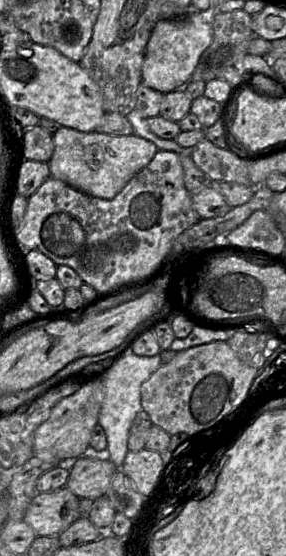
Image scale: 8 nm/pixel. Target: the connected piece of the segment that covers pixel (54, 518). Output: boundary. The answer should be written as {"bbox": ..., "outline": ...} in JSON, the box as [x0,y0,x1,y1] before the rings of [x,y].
{"bbox":[23,487,81,536],"outline":[[[66,487],[52,492],[36,492],[23,521],[37,536],[58,536],[81,516],[79,499]]]}

